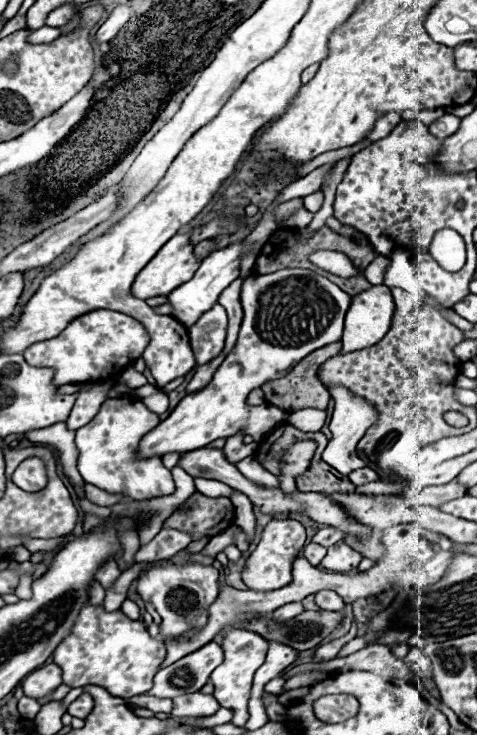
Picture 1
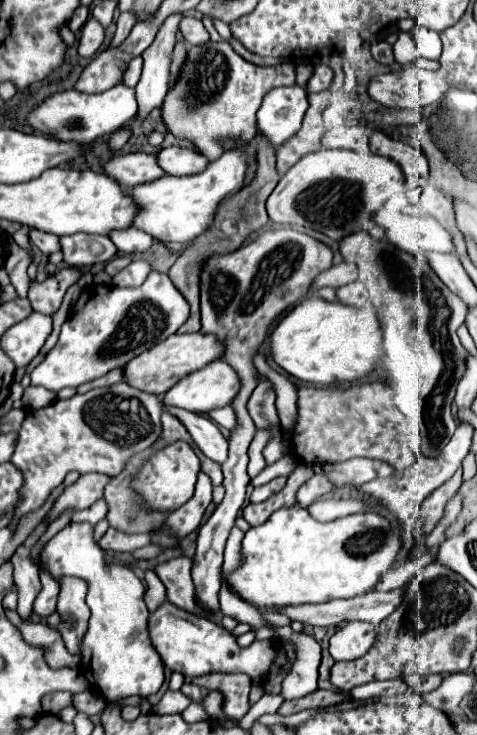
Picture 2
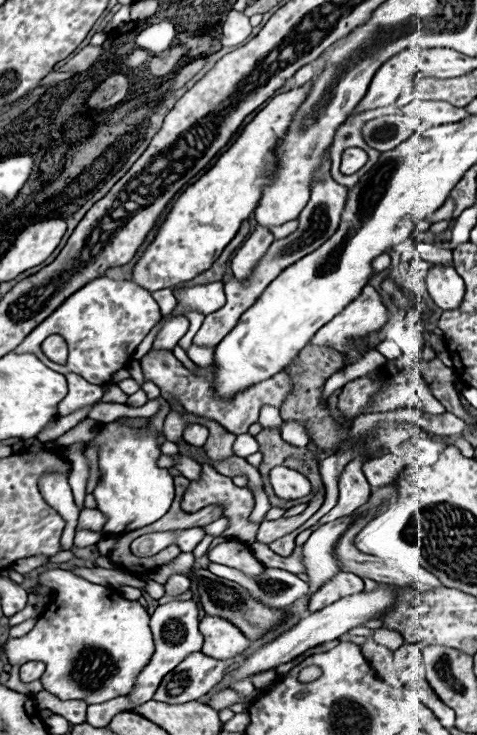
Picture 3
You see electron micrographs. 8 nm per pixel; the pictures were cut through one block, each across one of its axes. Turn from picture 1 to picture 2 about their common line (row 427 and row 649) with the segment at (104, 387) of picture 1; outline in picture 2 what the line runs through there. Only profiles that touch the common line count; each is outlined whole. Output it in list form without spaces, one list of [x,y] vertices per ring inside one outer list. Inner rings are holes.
[[[68,578],[60,584],[58,614],[62,622],[58,626],[58,632],[62,634],[66,648],[74,656],[82,654],[82,638],[88,630],[88,620],[90,620],[90,608],[84,602],[86,590],[88,590],[86,582],[78,578]]]

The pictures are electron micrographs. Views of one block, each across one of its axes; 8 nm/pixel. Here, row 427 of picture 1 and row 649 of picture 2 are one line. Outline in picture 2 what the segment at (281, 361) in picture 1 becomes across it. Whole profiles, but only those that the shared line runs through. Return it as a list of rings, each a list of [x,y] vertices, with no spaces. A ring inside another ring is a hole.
[[[170,602],[160,606],[154,614],[150,614],[150,638],[154,648],[158,648],[162,662],[170,670],[180,672],[186,678],[214,674],[214,672],[222,672],[222,674],[242,672],[248,674],[254,680],[254,684],[262,684],[270,672],[270,666],[278,656],[274,640],[254,640],[250,646],[242,648],[236,642],[236,636],[228,632],[224,626],[216,624],[212,618],[186,612]]]

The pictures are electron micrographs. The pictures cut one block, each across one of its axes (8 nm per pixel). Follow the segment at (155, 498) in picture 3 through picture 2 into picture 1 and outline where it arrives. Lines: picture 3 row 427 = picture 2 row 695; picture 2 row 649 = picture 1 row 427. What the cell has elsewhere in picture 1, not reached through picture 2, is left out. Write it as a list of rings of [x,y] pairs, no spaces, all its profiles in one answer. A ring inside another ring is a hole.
[[[114,398],[106,400],[94,420],[76,430],[78,448],[78,470],[84,482],[98,486],[110,494],[124,494],[132,500],[150,500],[158,496],[168,496],[174,492],[172,472],[164,468],[160,458],[138,460],[138,440],[156,428],[160,422],[158,414],[150,412],[138,400]]]

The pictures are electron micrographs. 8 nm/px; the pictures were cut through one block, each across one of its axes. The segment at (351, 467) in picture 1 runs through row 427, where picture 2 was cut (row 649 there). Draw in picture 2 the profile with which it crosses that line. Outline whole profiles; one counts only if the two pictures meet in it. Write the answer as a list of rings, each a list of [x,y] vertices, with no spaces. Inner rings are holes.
[[[348,622],[330,638],[330,654],[334,660],[354,660],[364,656],[376,642],[376,626],[368,622]]]

